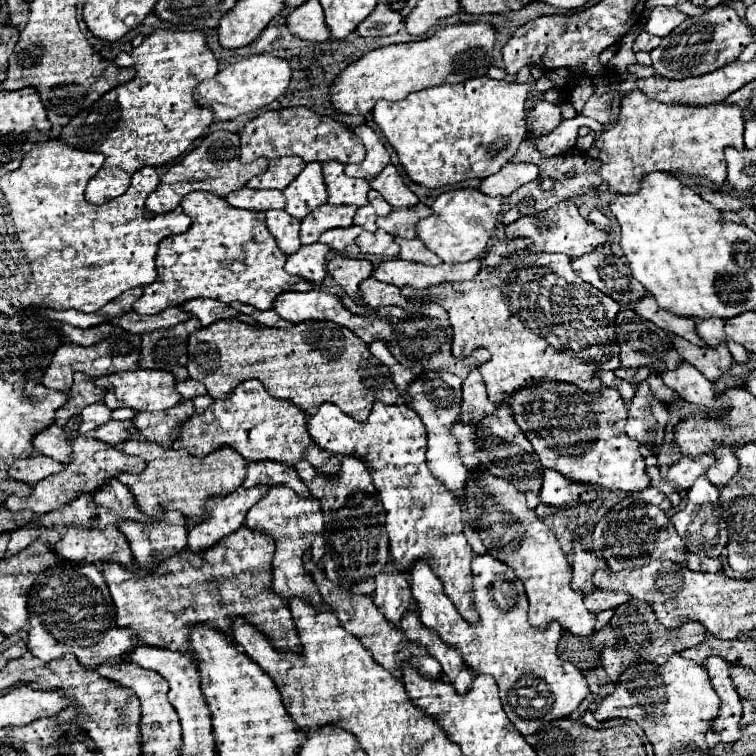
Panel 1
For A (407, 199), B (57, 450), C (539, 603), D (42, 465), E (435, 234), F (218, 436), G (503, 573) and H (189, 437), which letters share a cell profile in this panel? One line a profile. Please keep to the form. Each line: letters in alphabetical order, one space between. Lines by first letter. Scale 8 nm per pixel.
A
B
C
D
E
F H
G

